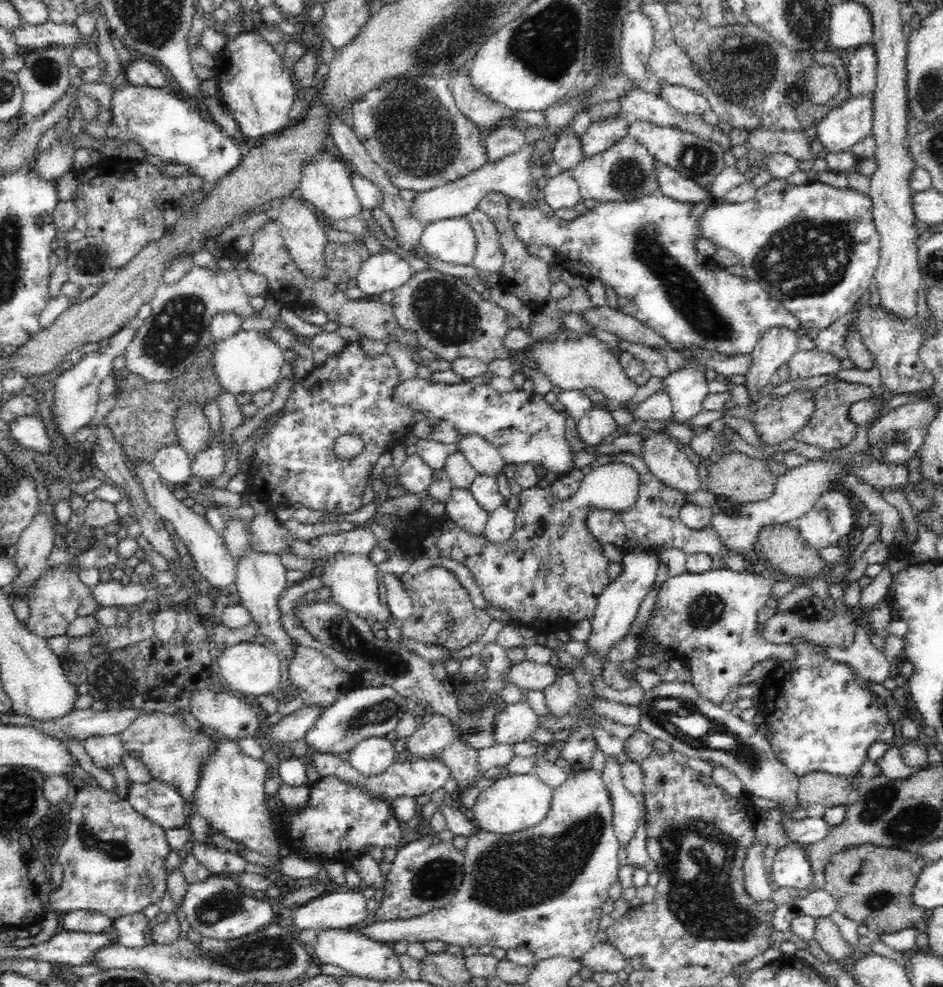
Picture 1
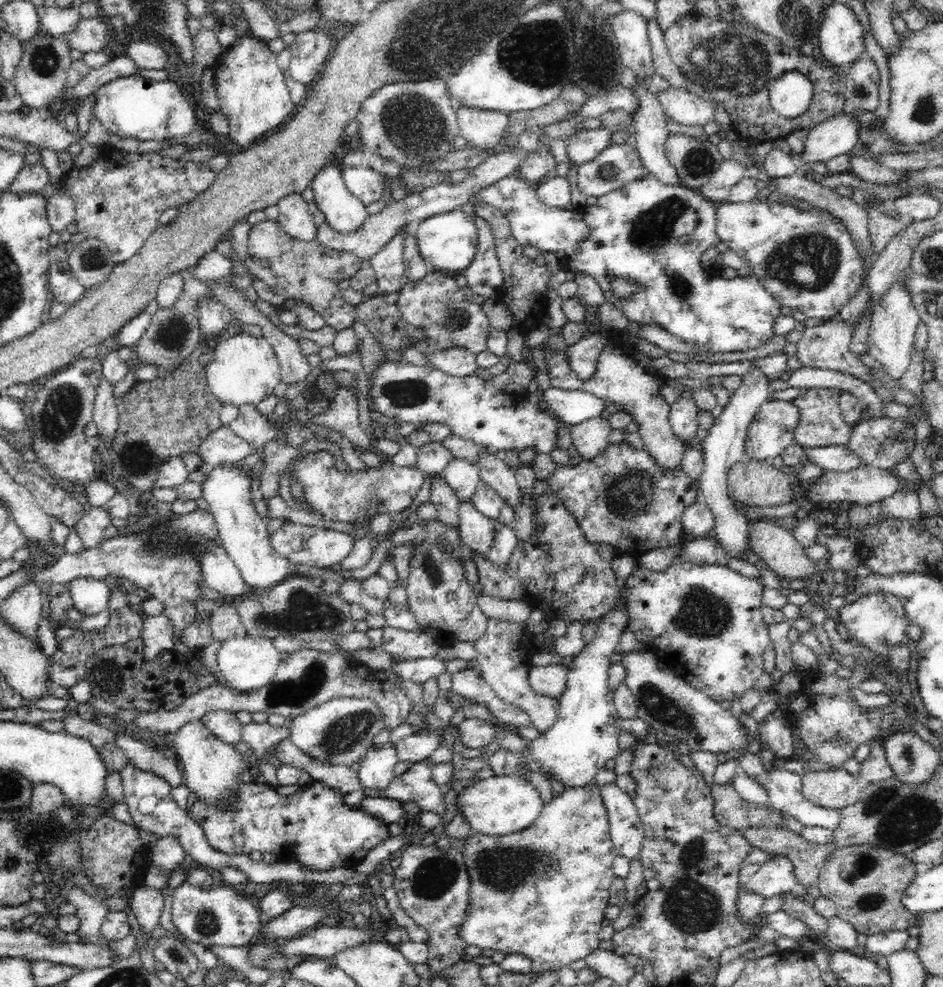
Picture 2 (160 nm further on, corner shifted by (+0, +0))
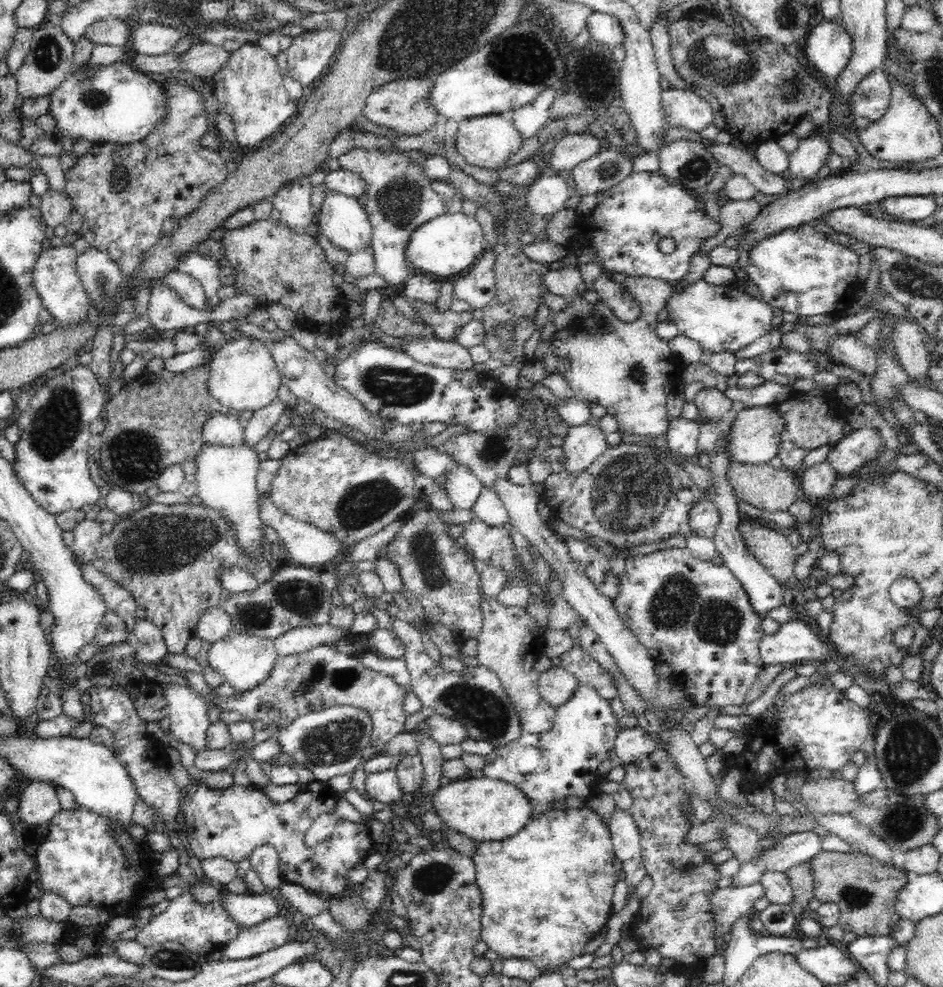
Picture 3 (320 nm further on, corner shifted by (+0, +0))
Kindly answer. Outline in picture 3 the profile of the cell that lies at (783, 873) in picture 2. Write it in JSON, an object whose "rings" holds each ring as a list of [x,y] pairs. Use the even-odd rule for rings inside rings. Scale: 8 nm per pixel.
{"rings":[[[760,882],[742,887],[722,888],[713,897],[713,912],[717,910],[717,924],[721,924],[729,934],[734,924],[745,914],[754,912],[756,900],[764,897],[764,887]]]}

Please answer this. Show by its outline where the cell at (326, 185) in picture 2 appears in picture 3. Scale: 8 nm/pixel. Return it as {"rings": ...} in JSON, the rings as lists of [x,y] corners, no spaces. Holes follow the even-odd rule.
{"rings":[[[327,190],[318,223],[324,236],[349,254],[371,244],[372,225],[356,198]]]}

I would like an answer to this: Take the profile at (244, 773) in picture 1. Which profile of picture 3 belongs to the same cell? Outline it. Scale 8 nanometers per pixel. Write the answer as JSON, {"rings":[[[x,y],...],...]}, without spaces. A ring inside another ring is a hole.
{"rings":[[[170,683],[165,690],[168,714],[165,724],[174,736],[194,750],[202,750],[208,745],[206,731],[210,726],[206,699],[196,694],[191,685]]]}

